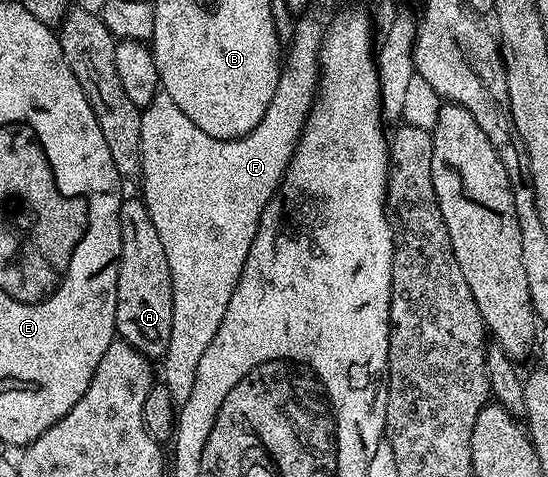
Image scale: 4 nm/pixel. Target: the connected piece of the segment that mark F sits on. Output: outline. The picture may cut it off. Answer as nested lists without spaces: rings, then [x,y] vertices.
[[[300,16],[293,29],[293,39],[286,46],[281,61],[277,91],[273,91],[273,103],[265,111],[261,123],[244,137],[232,141],[213,139],[205,135],[173,99],[162,91],[142,110],[141,117],[141,199],[147,208],[157,235],[161,235],[161,244],[165,246],[165,259],[169,259],[169,275],[173,283],[173,335],[169,347],[161,358],[163,377],[161,384],[173,395],[176,406],[182,407],[185,399],[193,391],[193,382],[197,379],[197,366],[201,355],[205,355],[221,319],[225,319],[225,307],[233,299],[237,279],[249,259],[249,247],[257,235],[259,220],[263,218],[265,207],[279,190],[285,171],[291,162],[293,151],[307,122],[311,103],[315,100],[319,83],[319,52],[323,46],[324,22],[315,17]]]

